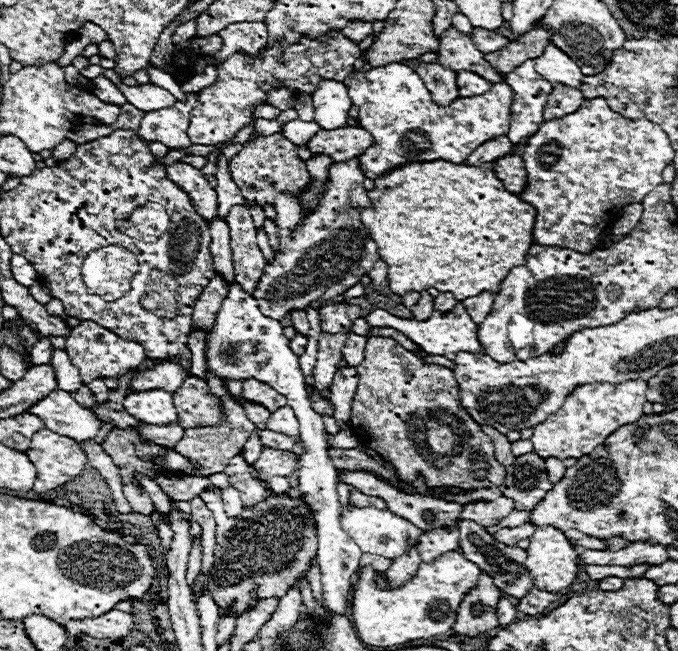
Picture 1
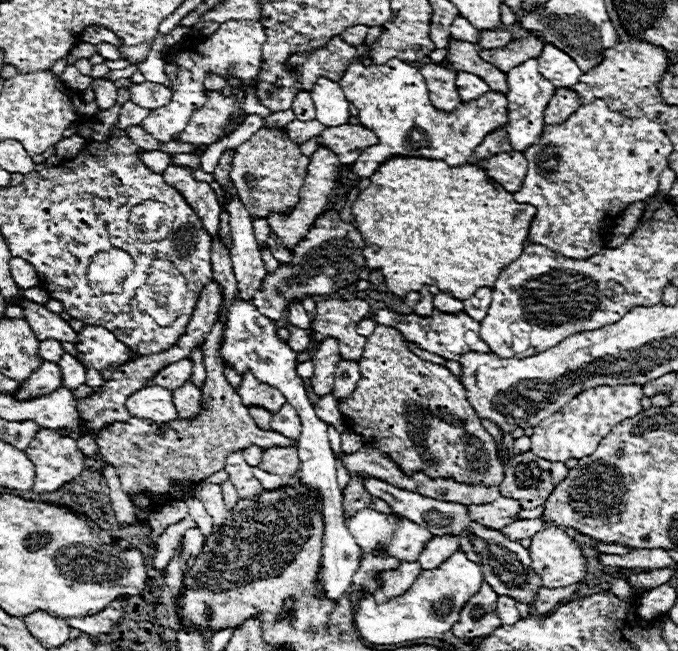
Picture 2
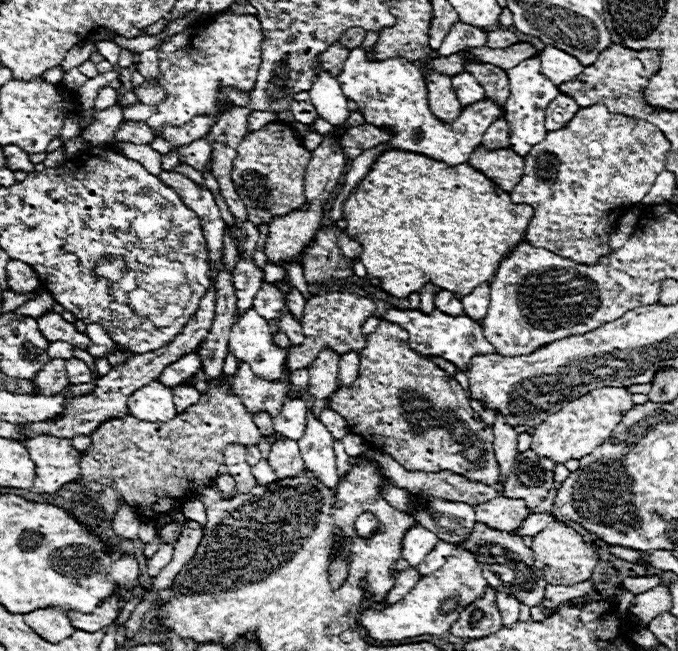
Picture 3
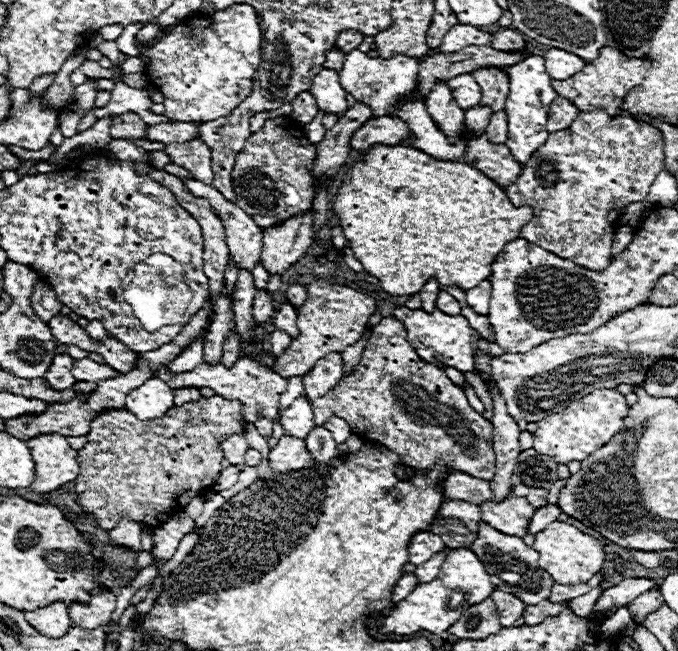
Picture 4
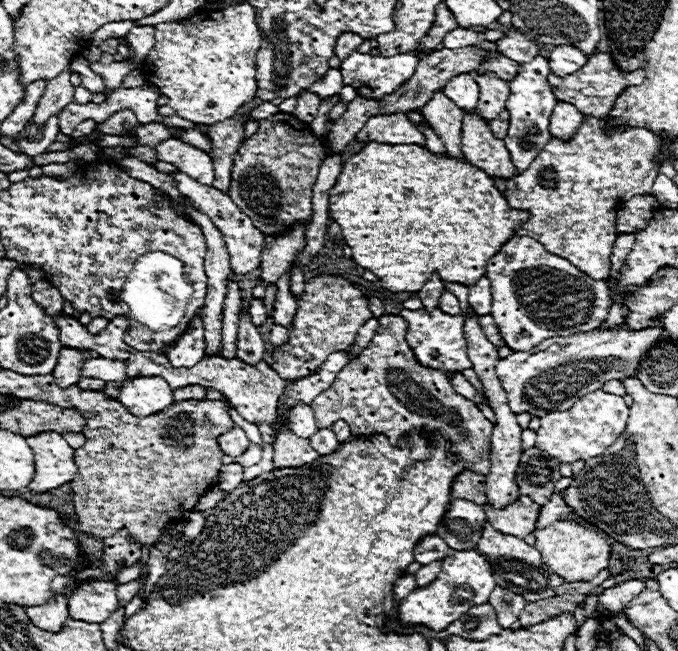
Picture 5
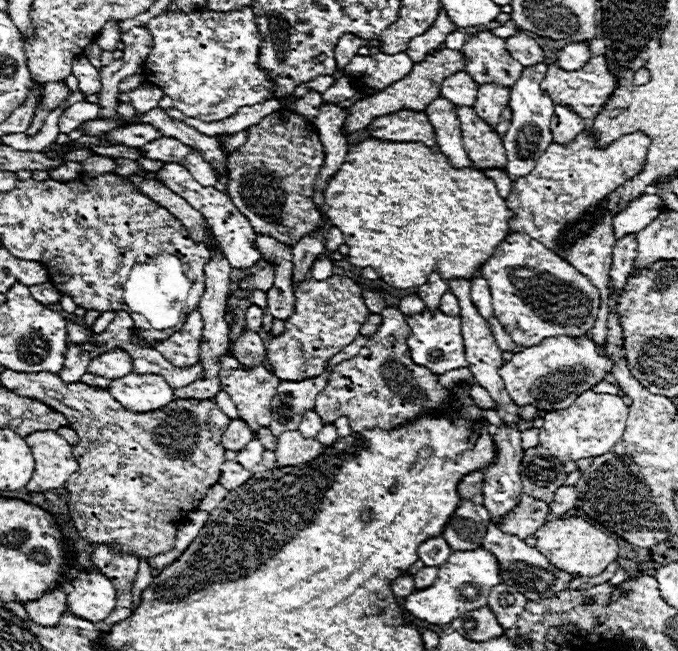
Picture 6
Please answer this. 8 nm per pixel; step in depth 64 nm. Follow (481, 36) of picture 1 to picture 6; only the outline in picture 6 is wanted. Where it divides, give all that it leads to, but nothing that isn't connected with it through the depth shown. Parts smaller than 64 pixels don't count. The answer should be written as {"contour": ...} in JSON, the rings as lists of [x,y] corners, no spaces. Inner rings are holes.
{"contour":[[[524,32],[510,36],[510,38],[506,40],[506,48],[510,48],[510,54],[514,54],[514,58],[516,58],[518,62],[522,62],[524,66],[546,62],[546,56],[544,56],[542,48],[536,44],[534,38],[526,36]]]}

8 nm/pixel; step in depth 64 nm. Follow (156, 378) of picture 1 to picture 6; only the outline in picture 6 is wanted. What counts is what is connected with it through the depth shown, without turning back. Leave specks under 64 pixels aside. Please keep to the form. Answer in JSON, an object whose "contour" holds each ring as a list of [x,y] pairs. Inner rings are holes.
{"contour":[[[192,310],[186,316],[186,324],[180,332],[174,332],[168,340],[156,342],[154,348],[174,366],[188,368],[200,360],[200,338],[202,338],[202,316]]]}

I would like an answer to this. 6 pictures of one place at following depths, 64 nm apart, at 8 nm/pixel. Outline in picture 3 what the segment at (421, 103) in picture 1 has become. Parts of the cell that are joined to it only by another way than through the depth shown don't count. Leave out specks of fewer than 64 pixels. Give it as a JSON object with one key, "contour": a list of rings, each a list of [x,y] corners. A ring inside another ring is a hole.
{"contour":[[[354,48],[346,62],[344,62],[344,70],[338,76],[340,88],[346,94],[346,98],[352,98],[358,108],[364,112],[366,122],[370,124],[378,124],[378,126],[392,126],[394,128],[394,138],[390,140],[390,144],[382,144],[378,148],[370,148],[366,152],[362,152],[362,156],[358,156],[352,162],[350,172],[344,176],[344,188],[340,190],[340,194],[336,196],[332,208],[330,208],[330,220],[340,220],[342,218],[342,202],[346,200],[350,188],[354,188],[358,184],[358,180],[362,180],[362,176],[366,176],[366,172],[370,170],[370,166],[374,164],[376,156],[386,150],[386,148],[398,148],[398,150],[408,150],[408,152],[418,152],[424,156],[430,156],[434,160],[442,160],[446,164],[464,164],[468,162],[472,150],[480,144],[482,134],[486,132],[486,128],[498,118],[498,114],[502,112],[502,108],[494,106],[492,100],[480,100],[478,104],[470,104],[466,108],[462,108],[462,114],[458,116],[456,122],[452,124],[444,124],[442,120],[438,120],[428,106],[428,90],[422,78],[420,68],[406,60],[406,58],[388,58],[388,60],[368,60],[366,52],[362,48]]]}

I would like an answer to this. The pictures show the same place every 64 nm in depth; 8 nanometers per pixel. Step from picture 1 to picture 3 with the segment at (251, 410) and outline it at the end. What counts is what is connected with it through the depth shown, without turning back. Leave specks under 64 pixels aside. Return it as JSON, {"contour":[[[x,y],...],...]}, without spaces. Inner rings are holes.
{"contour":[[[258,412],[254,416],[254,424],[258,426],[258,430],[262,432],[262,436],[272,436],[274,434],[274,426],[272,426],[272,418],[266,416],[266,412]]]}

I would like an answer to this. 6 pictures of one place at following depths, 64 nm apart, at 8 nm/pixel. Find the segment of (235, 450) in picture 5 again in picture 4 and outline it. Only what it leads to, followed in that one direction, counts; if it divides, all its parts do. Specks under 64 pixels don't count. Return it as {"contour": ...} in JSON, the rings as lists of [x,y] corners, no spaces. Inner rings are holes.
{"contour":[[[232,434],[230,438],[222,440],[222,454],[224,454],[224,458],[230,464],[238,466],[240,470],[244,468],[244,454],[246,454],[246,450],[248,450],[248,442],[246,442],[244,434]]]}

